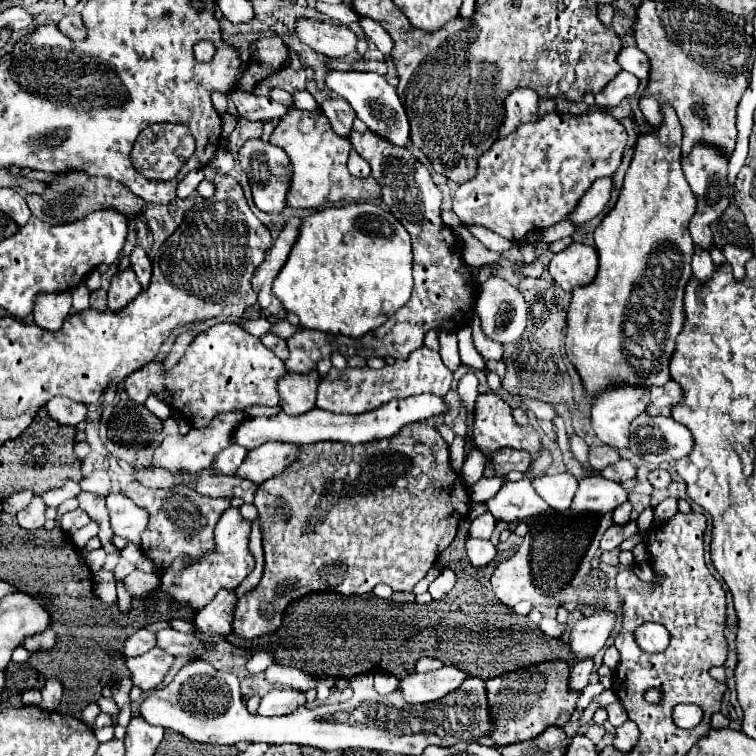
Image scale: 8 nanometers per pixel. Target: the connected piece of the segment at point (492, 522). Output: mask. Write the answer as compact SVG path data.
M485 512L470 522L469 536L490 540L496 527L496 519L490 512Z

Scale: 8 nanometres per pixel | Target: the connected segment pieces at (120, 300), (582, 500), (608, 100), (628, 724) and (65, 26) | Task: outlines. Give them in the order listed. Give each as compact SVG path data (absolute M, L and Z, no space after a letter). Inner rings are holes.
M128 268L124 272L118 272L114 276L114 280L110 282L110 290L108 290L108 308L112 312L120 312L126 304L130 304L130 300L134 300L140 294L140 284L136 280L136 274Z
M596 474L580 482L572 506L570 510L564 512L564 518L572 518L580 514L606 514L612 512L626 498L628 494L618 482L606 480L600 474Z
M622 70L618 76L614 76L614 80L610 80L610 84L606 84L606 88L602 88L602 92L596 94L596 106L606 108L618 106L624 98L628 98L636 90L638 90L638 78Z
M626 720L620 728L616 728L616 738L614 738L614 748L628 752L634 748L638 742L638 726L632 720Z
M68 14L68 16L64 16L64 18L60 20L58 28L60 28L60 32L66 34L70 40L84 40L84 36L86 36L86 28L84 28L82 18L80 18L78 14Z

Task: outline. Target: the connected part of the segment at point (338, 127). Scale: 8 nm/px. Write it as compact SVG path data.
M326 98L320 108L328 116L328 120L330 120L330 124L332 124L336 134L340 134L340 136L348 136L350 134L352 120L356 118L356 114L350 108L350 104L346 104L346 100L342 100L342 98L338 98L338 100Z

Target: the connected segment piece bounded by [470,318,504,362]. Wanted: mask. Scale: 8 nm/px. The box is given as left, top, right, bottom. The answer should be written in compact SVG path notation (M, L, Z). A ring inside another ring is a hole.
M474 318L470 326L474 330L474 346L482 354L482 358L484 360L498 360L498 362L504 360L504 348L502 348L502 344L492 342L492 340L480 336L480 322L478 322L478 318Z

